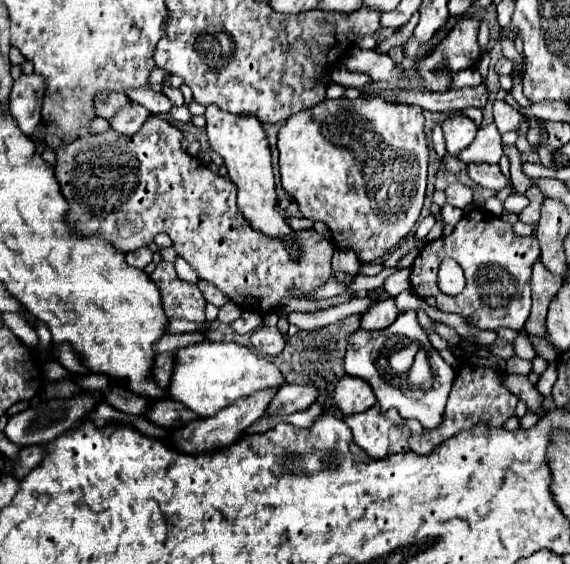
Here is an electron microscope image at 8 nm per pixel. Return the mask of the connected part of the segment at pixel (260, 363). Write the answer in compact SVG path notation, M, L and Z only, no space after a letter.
M203 340L193 346L179 348L175 352L175 370L171 372L171 382L167 386L167 398L183 402L187 408L199 416L215 416L219 410L227 408L235 400L249 396L263 388L283 386L283 374L267 358L251 352L235 342L211 342Z

